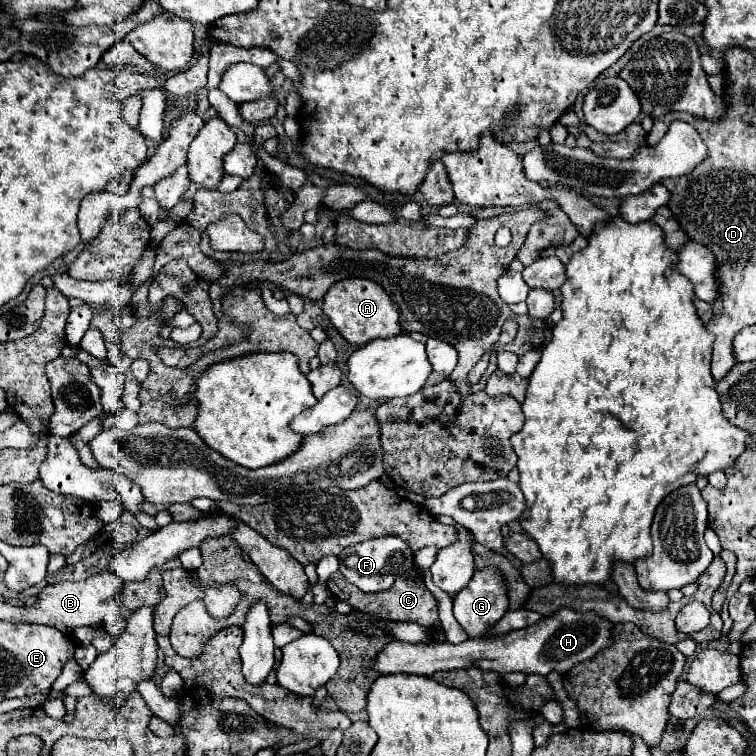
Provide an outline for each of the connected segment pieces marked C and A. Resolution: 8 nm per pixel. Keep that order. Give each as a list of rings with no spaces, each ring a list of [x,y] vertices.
[[[410,569],[408,573],[396,577],[394,585],[390,589],[386,589],[386,591],[380,591],[380,593],[364,593],[356,585],[348,583],[344,579],[344,575],[340,575],[340,571],[336,571],[328,579],[328,589],[336,599],[348,601],[356,611],[362,611],[362,613],[368,613],[368,615],[374,615],[374,617],[382,617],[382,619],[390,619],[390,621],[412,621],[412,623],[420,623],[420,625],[424,625],[428,629],[440,625],[438,601],[430,593],[430,589],[424,585],[422,573],[418,569]]]
[[[354,277],[354,279],[342,279],[342,281],[334,283],[328,289],[328,293],[324,295],[322,309],[330,317],[332,325],[338,329],[338,333],[350,345],[356,345],[356,347],[362,347],[380,337],[388,339],[388,337],[394,337],[396,333],[402,333],[398,311],[396,311],[392,299],[384,291],[384,287],[380,287],[378,283],[374,283],[370,279]]]

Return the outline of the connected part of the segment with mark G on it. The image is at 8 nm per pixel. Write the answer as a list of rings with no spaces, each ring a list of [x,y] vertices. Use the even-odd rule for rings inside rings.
[[[486,567],[478,569],[470,583],[454,597],[454,617],[462,625],[464,631],[468,631],[468,637],[484,637],[490,627],[494,627],[502,615],[508,611],[508,587],[506,579],[500,569]]]

